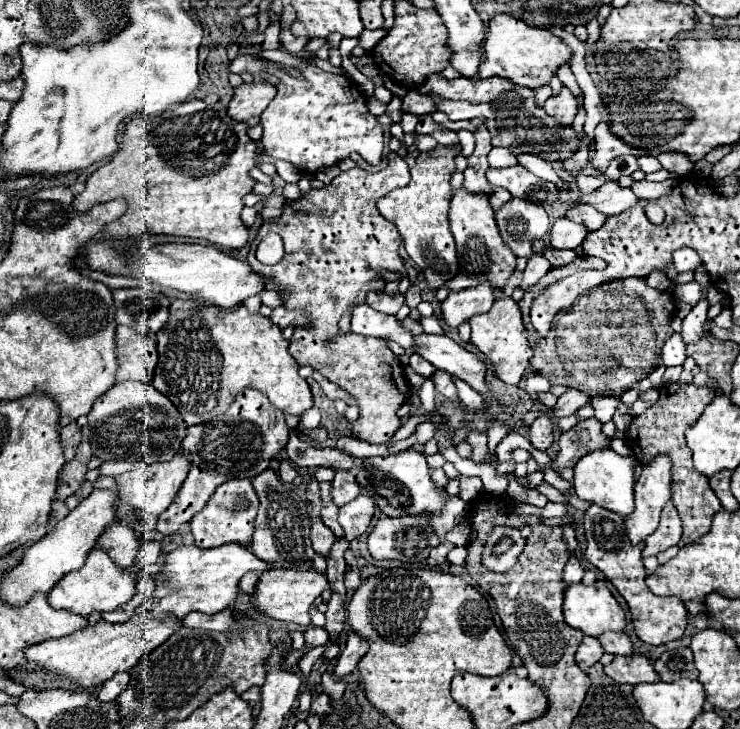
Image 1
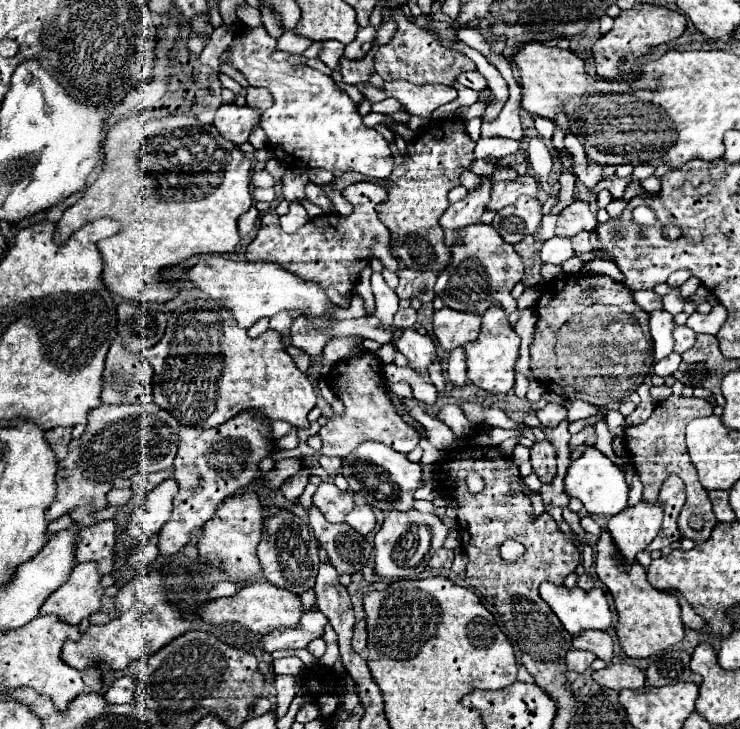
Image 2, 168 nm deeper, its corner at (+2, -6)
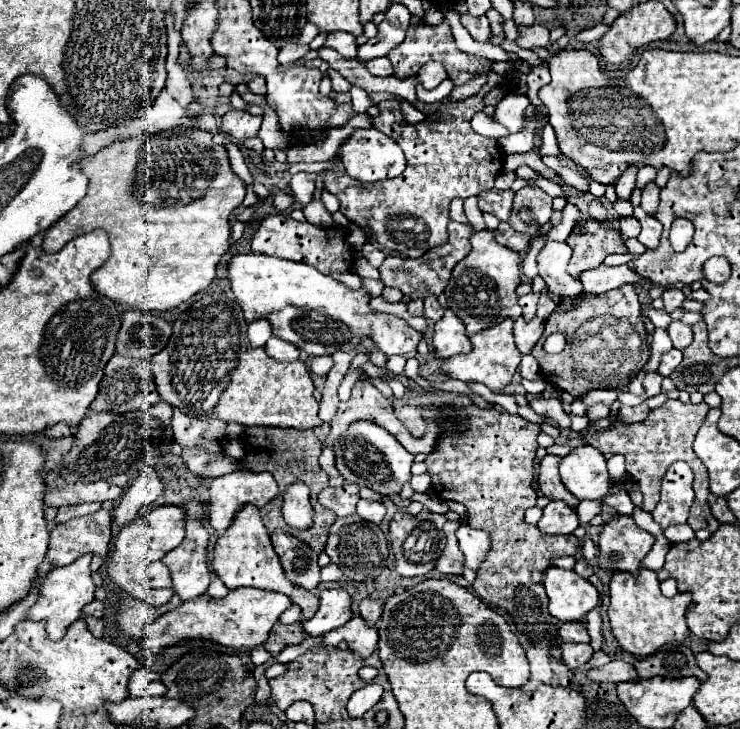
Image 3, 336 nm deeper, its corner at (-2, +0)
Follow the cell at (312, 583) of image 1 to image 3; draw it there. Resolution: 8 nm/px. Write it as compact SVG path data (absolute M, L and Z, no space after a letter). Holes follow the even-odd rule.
M234 588L224 598L210 598L208 594L200 594L192 600L182 602L182 606L166 612L156 622L148 624L142 644L152 654L158 654L162 648L176 642L192 638L212 640L230 648L260 648L268 640L268 634L276 624L278 616L290 606L292 600L286 594L262 588Z

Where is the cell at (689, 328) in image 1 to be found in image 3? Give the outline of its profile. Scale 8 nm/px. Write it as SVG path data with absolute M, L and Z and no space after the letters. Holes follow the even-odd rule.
M674 320L670 326L668 326L668 334L674 342L674 348L678 350L684 350L686 346L692 344L692 338L694 338L694 332L692 332L692 326L684 324L682 320Z

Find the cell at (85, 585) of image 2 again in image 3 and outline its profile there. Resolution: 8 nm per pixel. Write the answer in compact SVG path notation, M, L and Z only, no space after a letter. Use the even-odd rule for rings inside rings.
M84 554L76 562L60 568L52 568L48 578L44 578L44 584L40 588L40 598L30 610L30 620L46 620L46 632L52 640L60 640L66 632L66 628L76 622L82 616L82 608L94 600L94 580L92 580L92 570L90 570L90 560L92 554Z

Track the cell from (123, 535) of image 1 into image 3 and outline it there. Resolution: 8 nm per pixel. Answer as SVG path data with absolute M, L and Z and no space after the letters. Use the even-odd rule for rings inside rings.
M98 510L94 514L88 514L88 516L80 516L80 518L74 518L74 520L68 520L64 524L58 524L50 530L50 548L46 552L46 560L52 564L52 566L66 566L66 564L72 564L74 560L78 560L82 554L86 552L92 552L94 554L94 562L92 562L92 570L96 572L108 550L110 550L110 540L112 540L112 530L110 530L110 522L112 522L112 516L110 512L106 510Z

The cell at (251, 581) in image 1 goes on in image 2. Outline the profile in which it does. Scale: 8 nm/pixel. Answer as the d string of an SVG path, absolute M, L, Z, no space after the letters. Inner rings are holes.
M224 580L224 582L218 582L218 584L214 584L214 586L210 588L208 598L210 598L210 600L216 600L216 598L232 596L232 594L236 594L236 584L232 584L232 582Z

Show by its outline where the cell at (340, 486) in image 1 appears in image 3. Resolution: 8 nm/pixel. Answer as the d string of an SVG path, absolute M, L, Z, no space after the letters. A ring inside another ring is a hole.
M344 484L338 488L326 488L320 492L318 502L332 510L336 516L348 516L356 512L356 502L358 502L358 486L356 484Z

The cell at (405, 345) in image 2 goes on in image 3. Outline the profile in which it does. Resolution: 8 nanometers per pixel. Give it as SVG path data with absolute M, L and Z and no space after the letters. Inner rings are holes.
M252 252L236 254L226 264L226 270L228 270L230 288L236 296L236 302L240 304L240 308L244 312L246 322L252 322L258 318L270 320L274 334L296 344L300 350L308 352L310 356L324 356L324 354L330 356L338 350L348 352L360 342L360 336L372 338L374 344L388 356L390 354L402 354L404 358L416 356L416 348L422 340L422 334L418 330L414 330L412 326L408 326L402 318L380 314L380 312L374 312L372 308L368 308L370 294L364 288L348 290L342 282L338 282L330 276L324 276L314 266L308 266L304 262L284 262L282 258L272 258L268 254L252 254Z

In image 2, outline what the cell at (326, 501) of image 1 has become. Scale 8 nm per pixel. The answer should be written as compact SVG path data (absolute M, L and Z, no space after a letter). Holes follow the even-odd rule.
M312 508L308 512L310 526L314 530L314 536L318 538L320 546L326 550L330 564L336 568L338 576L348 574L360 574L370 556L372 556L372 542L358 540L358 534L348 524L332 524L328 522L318 508Z

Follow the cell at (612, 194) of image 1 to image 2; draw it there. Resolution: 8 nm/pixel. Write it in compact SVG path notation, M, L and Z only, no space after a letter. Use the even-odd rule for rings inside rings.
M576 200L574 204L570 204L570 206L558 216L556 236L572 238L572 236L576 236L576 234L582 232L582 230L592 232L596 226L598 226L596 216L590 212L588 204L582 202L582 200Z

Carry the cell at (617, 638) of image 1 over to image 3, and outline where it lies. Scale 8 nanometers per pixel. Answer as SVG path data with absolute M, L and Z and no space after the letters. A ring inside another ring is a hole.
M566 622L566 624L560 626L558 634L560 634L562 642L574 642L574 644L584 642L584 644L590 644L590 640L592 640L590 634L588 634L586 624L582 624L582 622Z

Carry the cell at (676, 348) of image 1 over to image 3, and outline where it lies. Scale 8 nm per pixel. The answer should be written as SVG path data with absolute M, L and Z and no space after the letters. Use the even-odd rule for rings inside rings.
M672 348L670 352L666 352L666 354L662 356L658 372L660 372L662 376L670 376L670 374L672 374L672 370L680 364L680 360L682 360L682 352L680 352L680 350L676 350L676 348Z

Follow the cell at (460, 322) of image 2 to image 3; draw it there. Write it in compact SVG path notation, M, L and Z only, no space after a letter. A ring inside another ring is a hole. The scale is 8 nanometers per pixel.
M444 310L444 316L434 324L434 354L438 358L450 358L470 350L472 342L464 330L464 322L452 310Z

